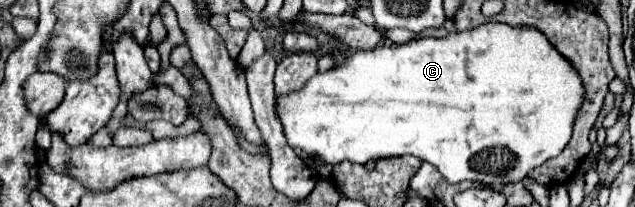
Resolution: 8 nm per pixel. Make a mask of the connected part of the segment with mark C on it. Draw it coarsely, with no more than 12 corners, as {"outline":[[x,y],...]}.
{"outline":[[506,23],[354,51],[278,97],[302,157],[510,185],[586,99]]}

